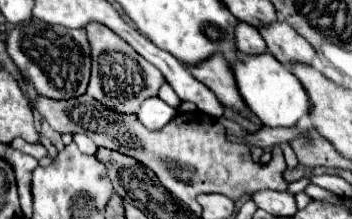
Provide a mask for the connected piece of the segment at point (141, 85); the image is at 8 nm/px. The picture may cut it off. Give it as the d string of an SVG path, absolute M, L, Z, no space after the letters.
M88 24L86 32L92 44L92 76L86 94L118 114L136 116L140 104L146 98L158 96L158 90L166 82L166 78L148 60L138 56L138 52L128 42L124 42L118 34L114 34L110 28L102 24Z

